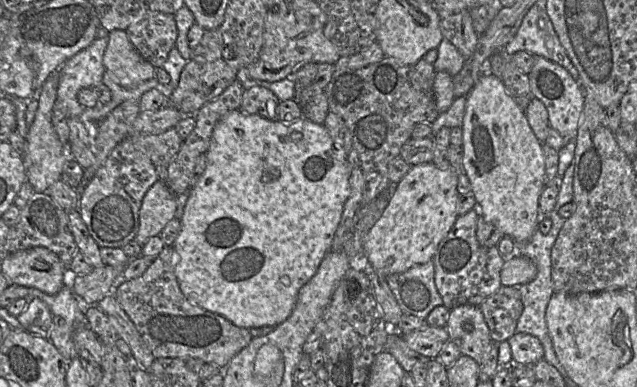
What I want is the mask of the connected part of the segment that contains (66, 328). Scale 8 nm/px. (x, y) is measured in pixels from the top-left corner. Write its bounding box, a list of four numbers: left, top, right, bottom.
[18,284,88,370]

